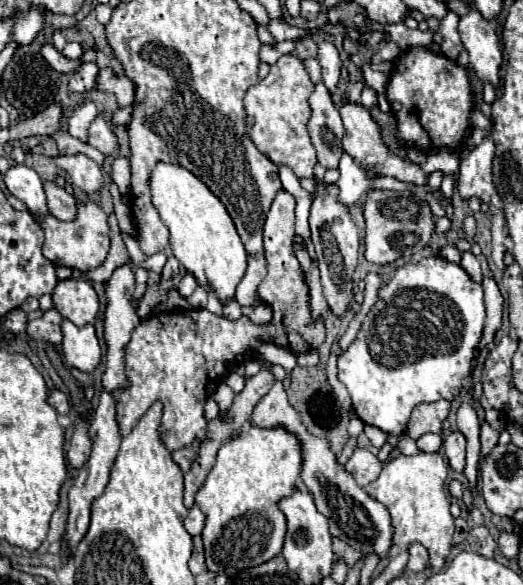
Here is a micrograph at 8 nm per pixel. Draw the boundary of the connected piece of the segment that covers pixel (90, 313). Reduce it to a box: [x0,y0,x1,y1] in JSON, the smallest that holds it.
[51,279,99,327]

